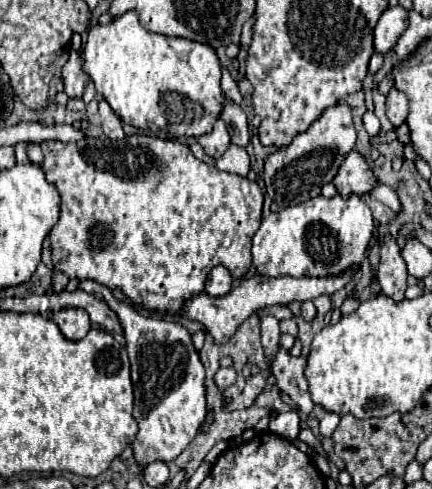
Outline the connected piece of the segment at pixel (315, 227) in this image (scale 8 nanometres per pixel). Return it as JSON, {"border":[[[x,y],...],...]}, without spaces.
{"border":[[[333,196],[333,198],[313,198],[303,204],[283,208],[281,212],[273,212],[263,218],[261,228],[253,236],[253,266],[261,276],[335,276],[345,272],[351,264],[361,264],[367,252],[367,244],[373,234],[373,216],[369,206],[357,196],[349,198]]]}

